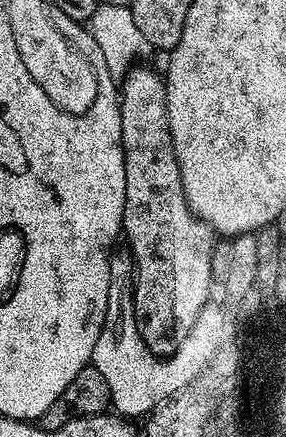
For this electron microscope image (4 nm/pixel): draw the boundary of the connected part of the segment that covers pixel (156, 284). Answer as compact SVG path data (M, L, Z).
M131 67L120 80L122 105L122 134L120 162L124 166L126 197L124 214L120 217L120 232L124 244L134 255L132 264L132 307L138 320L138 333L144 338L148 350L158 356L173 356L179 344L191 335L194 323L210 296L212 279L212 250L216 241L213 228L207 226L188 206L180 178L180 166L174 153L170 123L166 113L166 81L150 68Z

